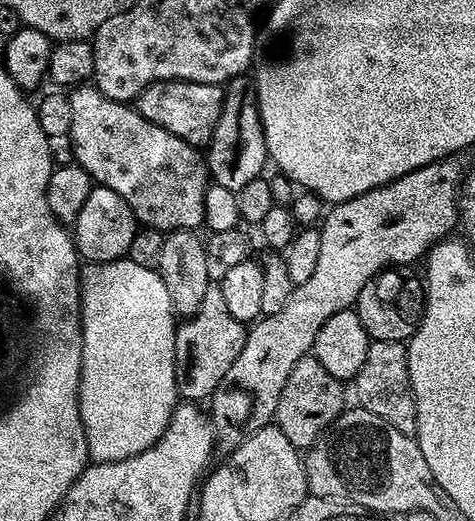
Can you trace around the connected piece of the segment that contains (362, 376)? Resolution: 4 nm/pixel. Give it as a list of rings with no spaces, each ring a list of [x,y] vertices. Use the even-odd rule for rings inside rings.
[[[372,339],[365,353],[365,365],[361,365],[353,380],[358,406],[369,413],[381,417],[393,429],[406,435],[415,433],[415,394],[409,381],[409,361],[407,349],[397,341],[377,341]]]

